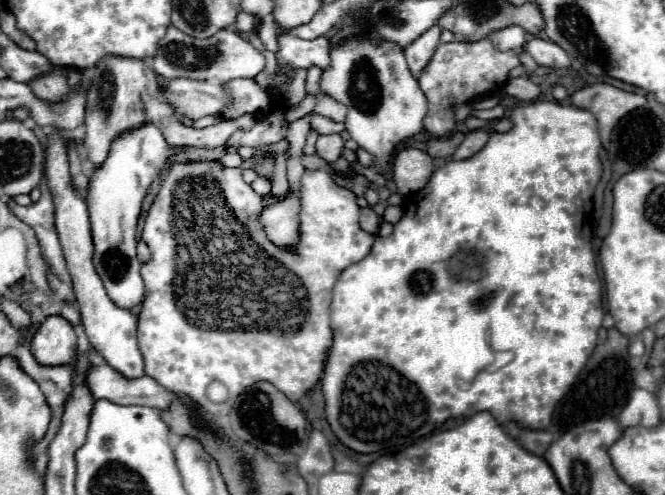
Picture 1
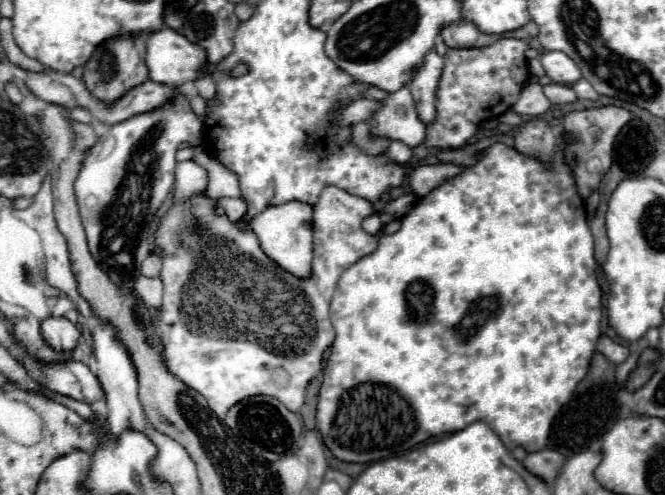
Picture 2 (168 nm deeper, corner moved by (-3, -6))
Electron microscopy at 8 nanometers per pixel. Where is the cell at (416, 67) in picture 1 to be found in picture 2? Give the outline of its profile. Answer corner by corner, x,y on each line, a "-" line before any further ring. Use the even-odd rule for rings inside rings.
430,50
424,56
422,64
414,70
412,80
406,84
416,100
416,110
424,124
434,122
436,116
434,100
436,100
436,86
442,74
442,66
444,66
444,58
436,50

